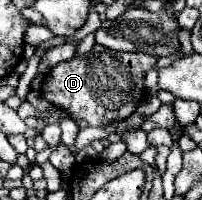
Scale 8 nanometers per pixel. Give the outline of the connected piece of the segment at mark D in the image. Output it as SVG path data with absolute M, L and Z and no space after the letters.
M99 44L93 46L93 50L83 56L83 58L71 58L65 62L59 62L45 78L41 84L41 94L59 110L65 110L79 128L85 126L105 126L107 122L115 122L115 120L123 120L129 118L135 108L139 106L139 102L143 100L143 78L149 70L157 68L157 56L151 54L131 54L131 52L113 52L109 48L103 48Z

